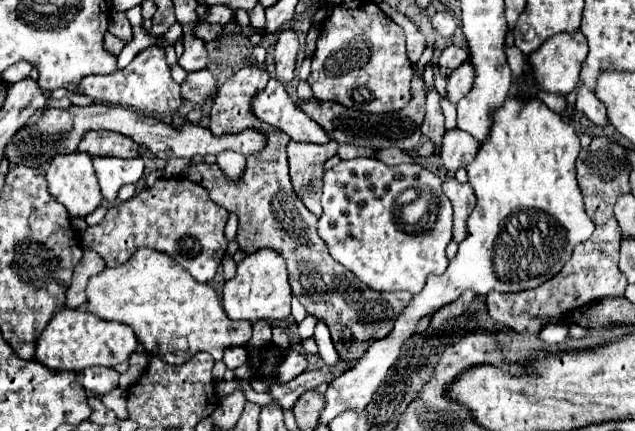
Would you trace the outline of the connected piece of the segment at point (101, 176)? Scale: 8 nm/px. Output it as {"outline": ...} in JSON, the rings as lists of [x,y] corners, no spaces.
{"outline":[[[96,156],[94,170],[102,188],[102,194],[108,202],[116,200],[118,188],[124,184],[136,184],[142,178],[144,162],[142,158],[108,158],[108,156]]]}

